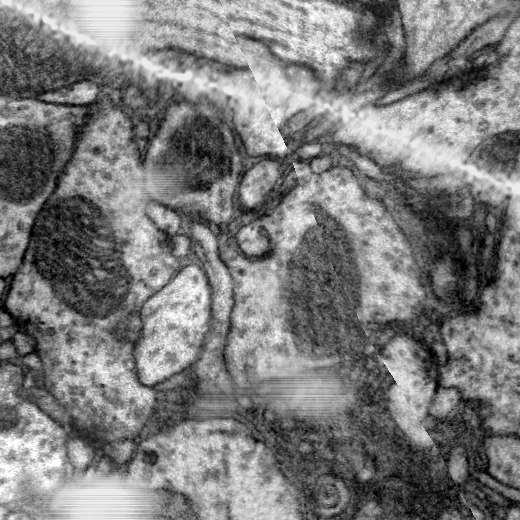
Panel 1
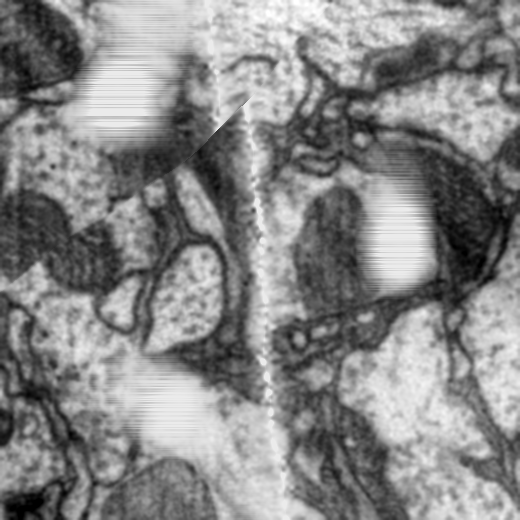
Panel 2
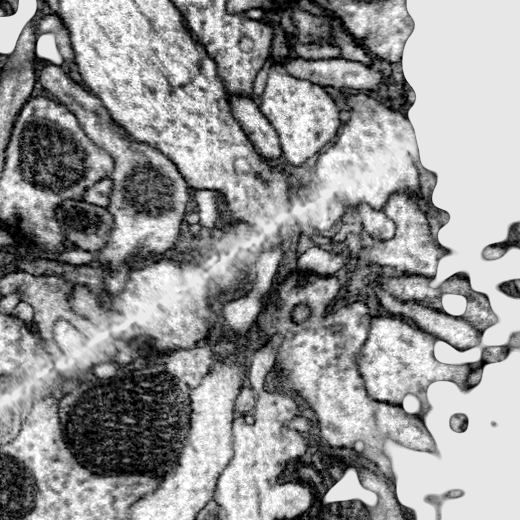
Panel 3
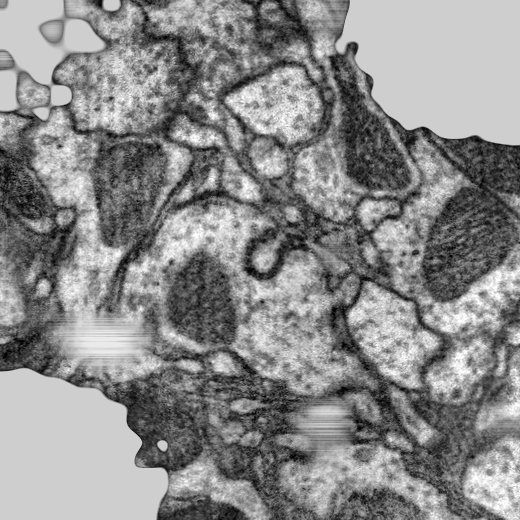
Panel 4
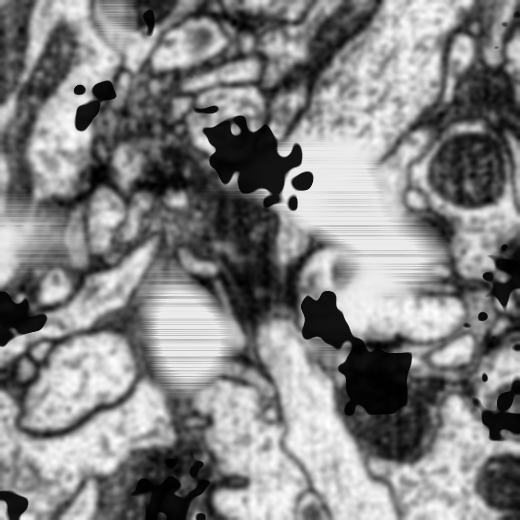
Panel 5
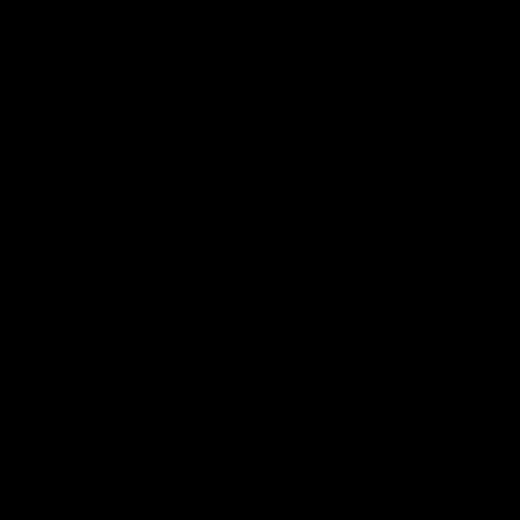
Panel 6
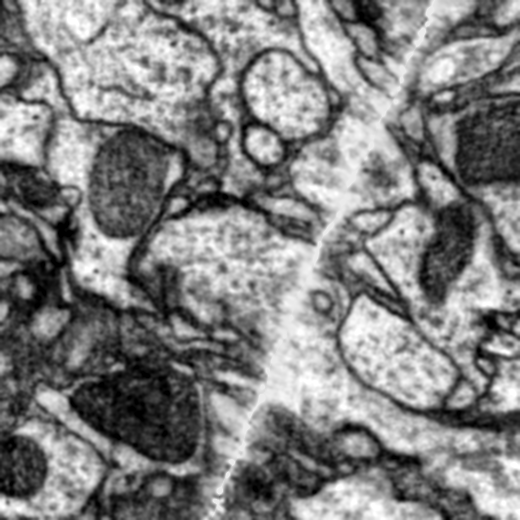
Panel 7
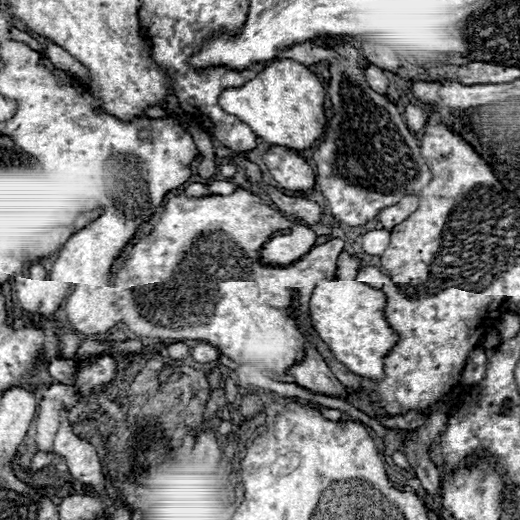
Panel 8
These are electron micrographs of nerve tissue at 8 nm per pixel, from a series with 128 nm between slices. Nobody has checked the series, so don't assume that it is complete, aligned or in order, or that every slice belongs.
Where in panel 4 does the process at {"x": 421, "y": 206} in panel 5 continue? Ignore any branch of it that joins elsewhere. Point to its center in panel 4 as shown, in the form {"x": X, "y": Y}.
{"x": 64, "y": 218}

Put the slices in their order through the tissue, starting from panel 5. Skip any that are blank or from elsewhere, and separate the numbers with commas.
5, 3, 7, 4, 8, 1, 2

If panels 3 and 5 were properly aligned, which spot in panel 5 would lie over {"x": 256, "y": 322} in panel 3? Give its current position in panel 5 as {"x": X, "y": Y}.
{"x": 254, "y": 312}

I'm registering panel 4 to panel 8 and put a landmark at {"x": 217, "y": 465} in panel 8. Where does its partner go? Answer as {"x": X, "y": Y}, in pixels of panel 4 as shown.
{"x": 243, "y": 469}

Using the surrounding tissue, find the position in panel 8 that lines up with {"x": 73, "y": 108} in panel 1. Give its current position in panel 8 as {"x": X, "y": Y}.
{"x": 477, "y": 91}

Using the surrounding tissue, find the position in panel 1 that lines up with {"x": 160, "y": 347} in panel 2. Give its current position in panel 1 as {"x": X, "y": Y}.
{"x": 158, "y": 367}

